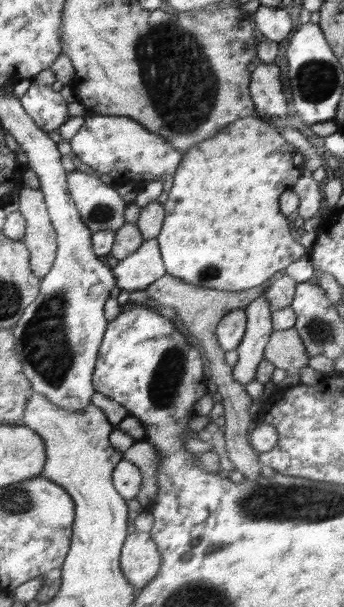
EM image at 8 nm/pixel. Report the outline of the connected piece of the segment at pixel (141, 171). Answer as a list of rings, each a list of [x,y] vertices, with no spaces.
[[[86,115],[84,119],[83,126],[68,142],[73,149],[72,152],[78,157],[77,159],[89,166],[89,168],[93,168],[95,172],[107,174],[114,179],[113,185],[116,188],[127,185],[130,182],[133,182],[138,187],[148,185],[153,181],[159,181],[159,179],[167,182],[177,173],[183,156],[182,152],[175,150],[161,135],[146,130],[141,123],[128,116]]]

